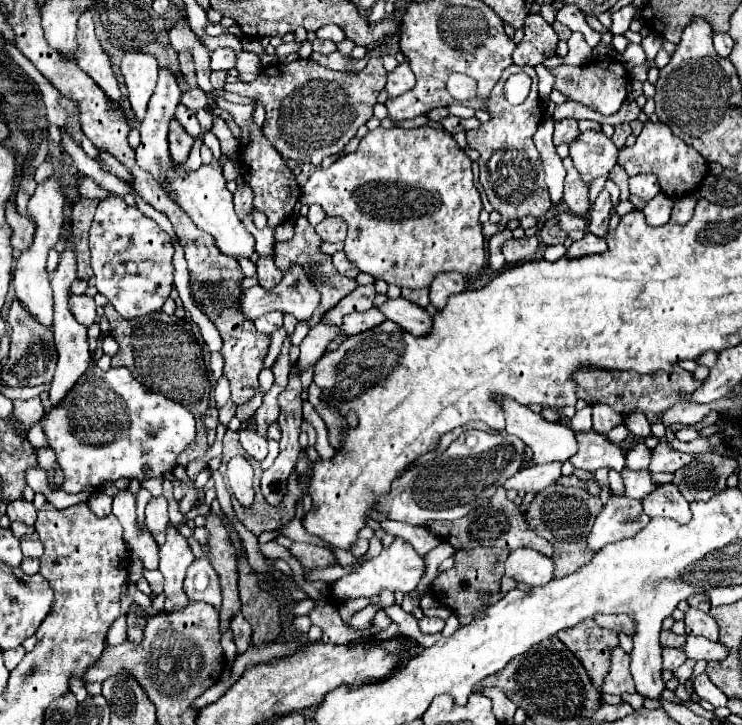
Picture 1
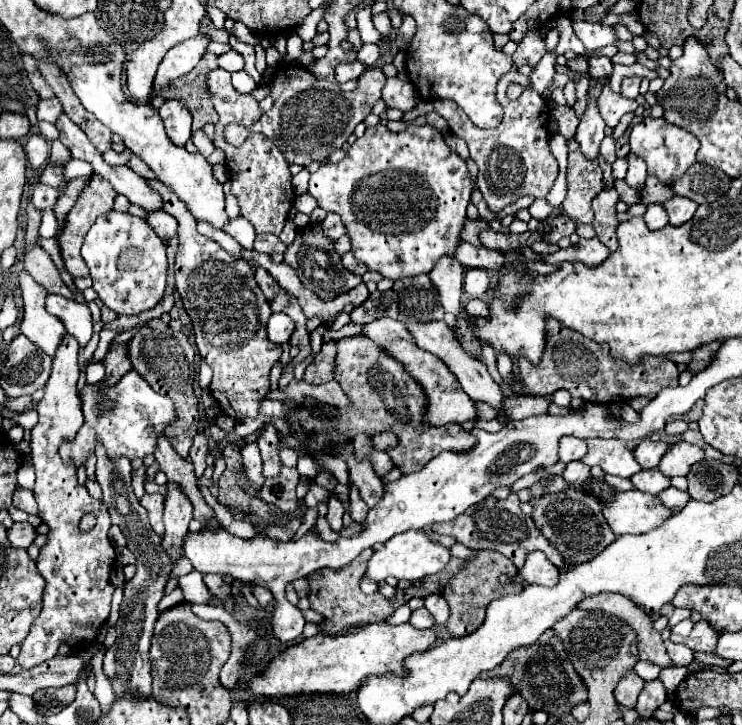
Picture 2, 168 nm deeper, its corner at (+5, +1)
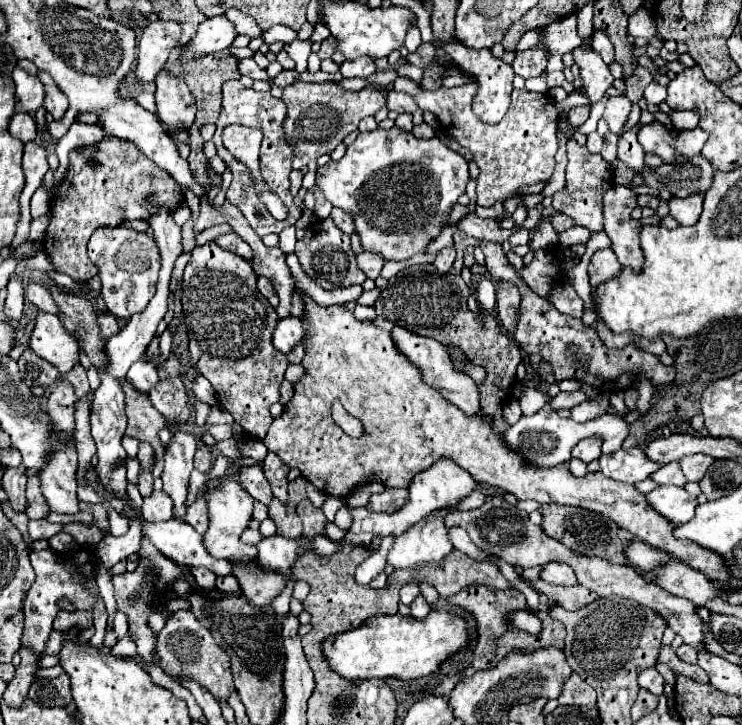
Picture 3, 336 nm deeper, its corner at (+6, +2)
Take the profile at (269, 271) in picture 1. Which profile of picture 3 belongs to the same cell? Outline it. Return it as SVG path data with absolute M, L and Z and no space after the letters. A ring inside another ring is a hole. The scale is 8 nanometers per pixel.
M259 276L259 280L257 280L257 286L259 286L259 292L273 304L273 308L277 308L277 304L279 304L279 296L277 296L277 292L275 292L275 288L271 286L271 282L265 278L265 276Z

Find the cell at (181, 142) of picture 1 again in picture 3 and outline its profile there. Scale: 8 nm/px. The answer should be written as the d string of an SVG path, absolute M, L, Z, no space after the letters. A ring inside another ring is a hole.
M167 70L159 72L155 78L157 92L157 116L167 130L185 130L195 120L195 98L191 96L187 84L169 76Z

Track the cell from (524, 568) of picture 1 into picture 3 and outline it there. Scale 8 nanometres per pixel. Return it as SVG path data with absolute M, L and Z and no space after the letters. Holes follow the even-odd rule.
M559 562L543 564L539 578L549 584L561 584L561 586L573 586L577 582L571 568L567 564L559 564Z

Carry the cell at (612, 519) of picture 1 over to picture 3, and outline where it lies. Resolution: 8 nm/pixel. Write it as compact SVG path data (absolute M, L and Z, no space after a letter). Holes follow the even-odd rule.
M659 486L653 492L645 494L645 498L649 506L657 514L661 514L671 526L691 520L691 516L695 514L695 506L697 506L697 498L689 496L679 486Z

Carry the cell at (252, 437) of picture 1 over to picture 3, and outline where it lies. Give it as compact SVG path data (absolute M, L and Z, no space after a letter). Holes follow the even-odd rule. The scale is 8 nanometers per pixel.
M249 464L249 466L241 466L239 468L239 482L241 486L249 492L251 498L255 498L261 504L269 504L273 494L271 494L271 486L267 484L267 478L263 474L263 468L257 464Z

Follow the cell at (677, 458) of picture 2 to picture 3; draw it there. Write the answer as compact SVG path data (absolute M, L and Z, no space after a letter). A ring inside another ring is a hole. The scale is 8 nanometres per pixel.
M691 454L679 460L681 472L689 482L697 482L699 476L703 476L703 472L713 464L713 458L707 454Z

